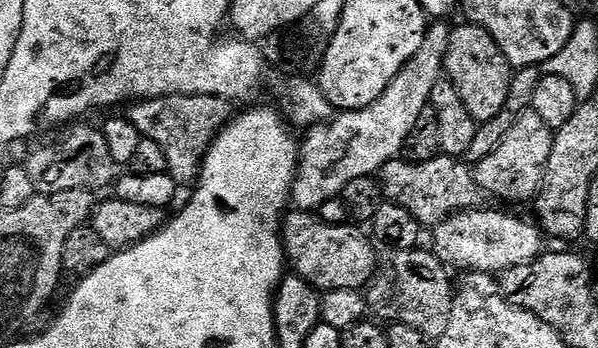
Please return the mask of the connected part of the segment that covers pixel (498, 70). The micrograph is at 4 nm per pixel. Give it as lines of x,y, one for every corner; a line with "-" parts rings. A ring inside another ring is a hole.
463,25
451,27
444,53
444,74
454,84
458,96
462,96
466,112
470,112
478,124
489,122
509,105
514,70
498,44
494,44
494,36
490,36
490,32
480,26

